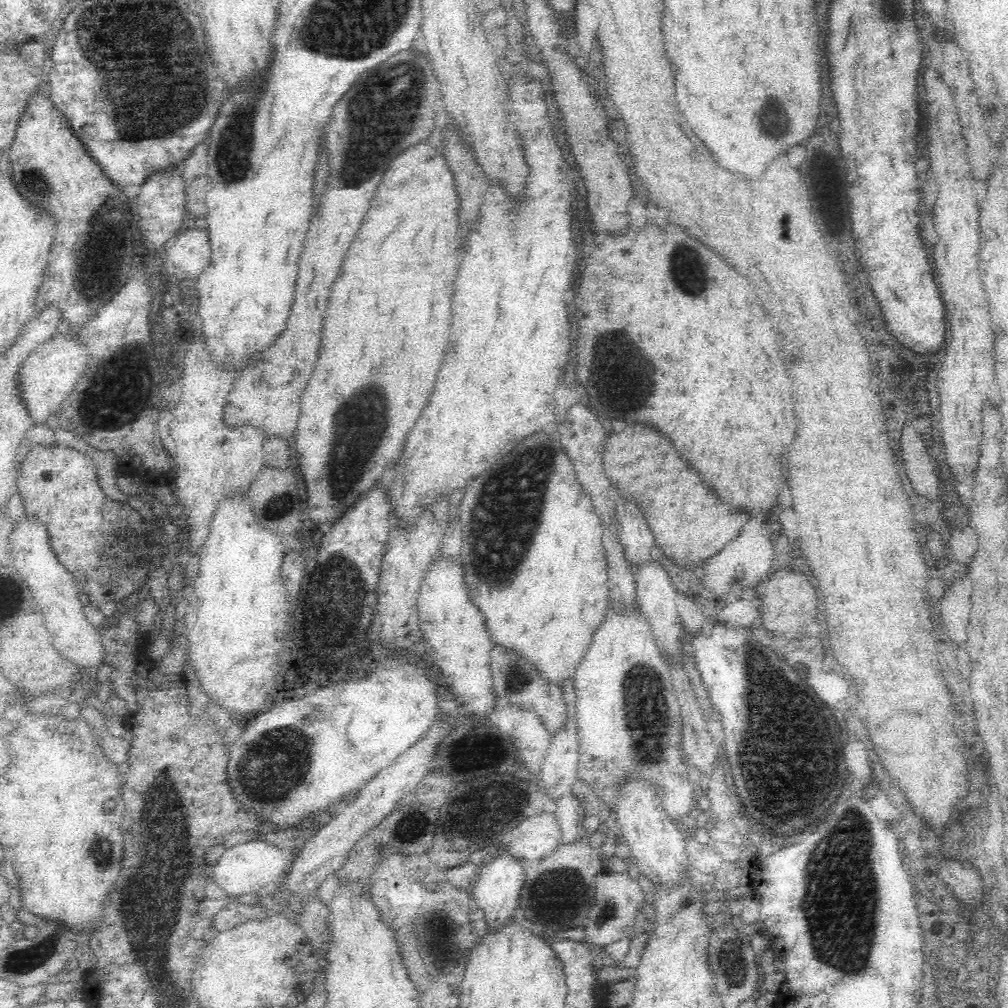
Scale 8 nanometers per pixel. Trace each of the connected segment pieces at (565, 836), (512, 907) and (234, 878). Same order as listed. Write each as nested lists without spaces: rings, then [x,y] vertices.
[[[566,793],[556,801],[557,820],[562,830],[561,845],[579,842],[582,836],[581,804],[575,793]]]
[[[504,849],[481,868],[478,881],[469,889],[476,914],[485,918],[489,930],[499,927],[518,911],[518,900],[525,884],[527,864]]]
[[[252,839],[246,844],[238,844],[238,846],[226,849],[215,866],[211,868],[212,877],[210,880],[218,884],[230,902],[237,896],[247,897],[250,893],[258,892],[272,880],[276,881],[282,877],[287,862],[289,862],[288,854],[282,854],[282,850],[276,848],[274,844]]]

